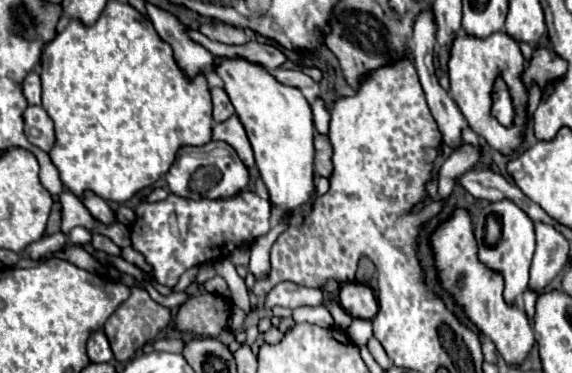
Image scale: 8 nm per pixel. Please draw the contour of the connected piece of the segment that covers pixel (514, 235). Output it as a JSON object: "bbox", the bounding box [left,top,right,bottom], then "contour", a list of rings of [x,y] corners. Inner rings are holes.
{"bbox":[476,200,534,306],"contour":[[[510,200],[492,202],[480,212],[480,216],[476,220],[476,244],[478,244],[480,262],[484,262],[484,266],[488,266],[490,270],[496,270],[504,278],[504,300],[508,302],[508,306],[516,304],[518,296],[522,296],[522,292],[528,288],[528,270],[530,270],[532,254],[534,254],[534,224],[532,224],[532,220]],[[488,216],[494,216],[496,222],[500,224],[498,246],[484,244],[484,224],[486,224]]]}

